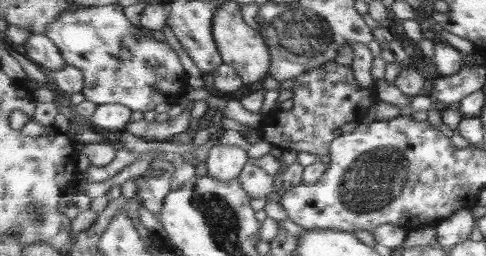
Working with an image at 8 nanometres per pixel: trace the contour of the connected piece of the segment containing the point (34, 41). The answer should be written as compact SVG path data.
M31 34L25 49L30 60L41 68L59 71L68 65L60 49L45 34Z

